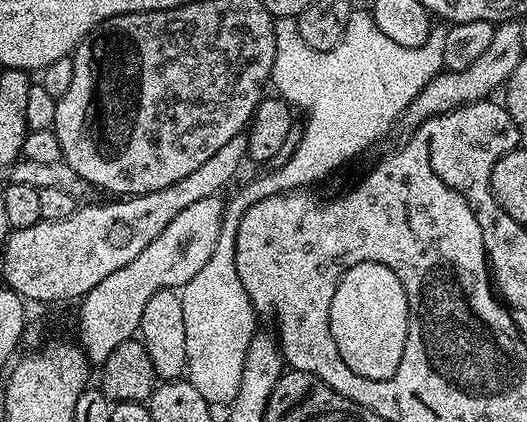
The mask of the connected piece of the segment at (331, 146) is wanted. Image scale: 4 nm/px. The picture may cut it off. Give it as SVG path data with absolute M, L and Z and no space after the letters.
M352 17L347 23L347 31L341 41L332 51L309 49L305 41L301 41L298 19L276 19L275 40L277 53L273 57L273 69L269 80L270 86L276 87L278 98L287 100L292 108L307 114L307 124L302 124L299 144L293 149L289 161L283 167L274 168L272 175L259 175L252 183L247 183L231 200L227 199L223 209L223 220L220 223L220 233L213 248L209 261L205 261L193 279L181 288L181 298L185 309L185 353L187 354L187 369L185 378L188 383L205 397L212 405L229 405L237 397L237 389L241 389L241 369L245 369L245 353L249 353L249 341L257 334L255 306L245 293L245 285L241 285L241 277L237 277L235 264L235 246L237 245L237 225L241 225L241 217L257 201L265 201L274 195L286 195L288 191L298 191L310 188L310 183L326 177L330 171L341 166L371 147L391 127L394 119L398 120L406 111L407 106L429 85L429 81L444 70L443 65L443 31L432 30L431 35L420 47L402 47L375 27L370 17L359 19Z

